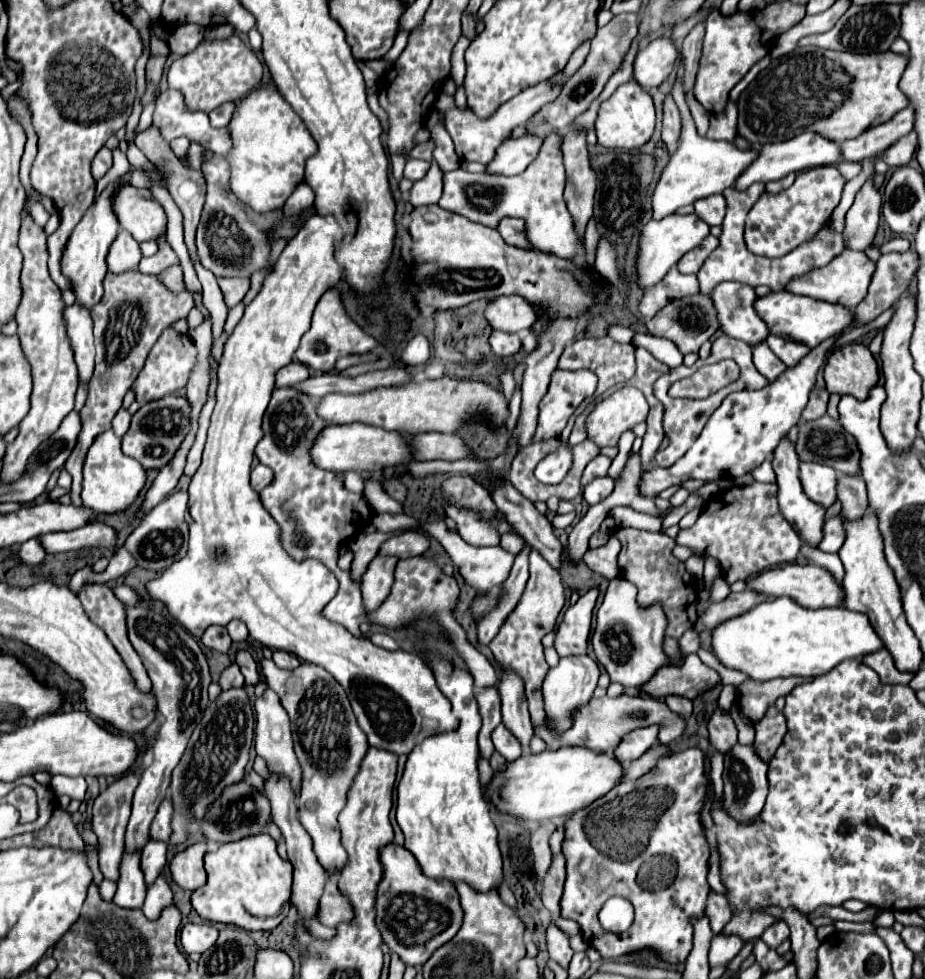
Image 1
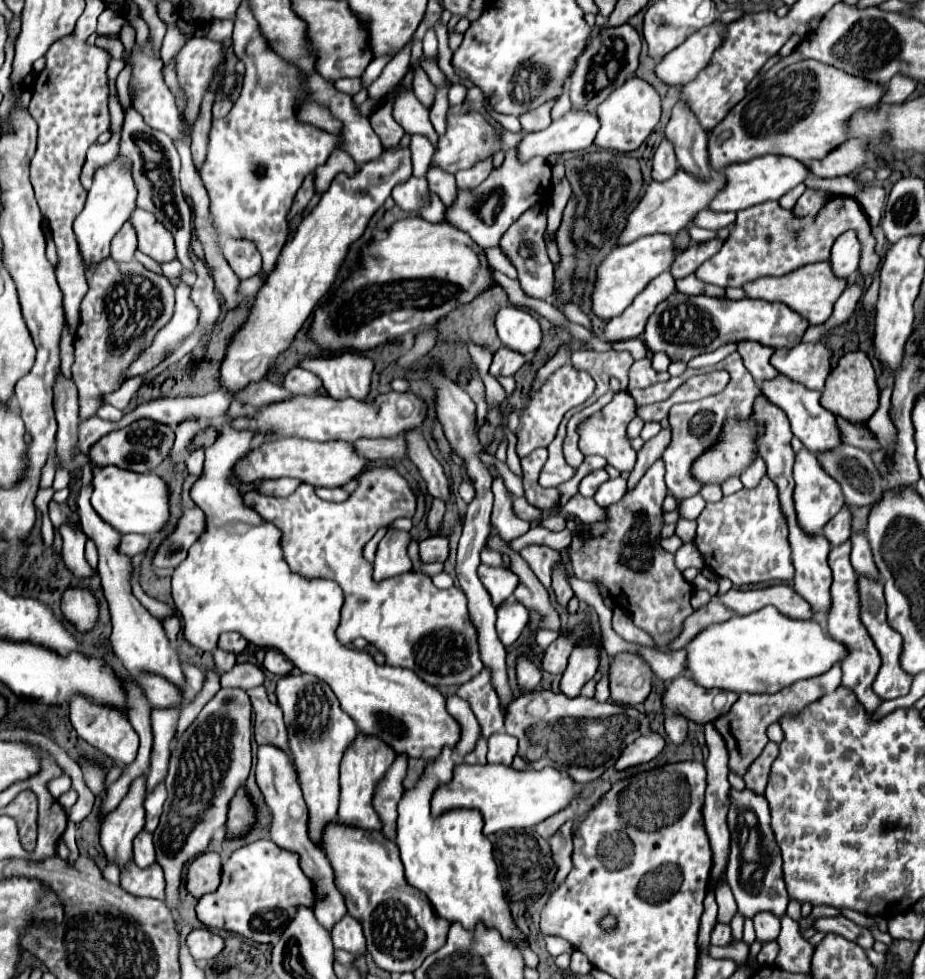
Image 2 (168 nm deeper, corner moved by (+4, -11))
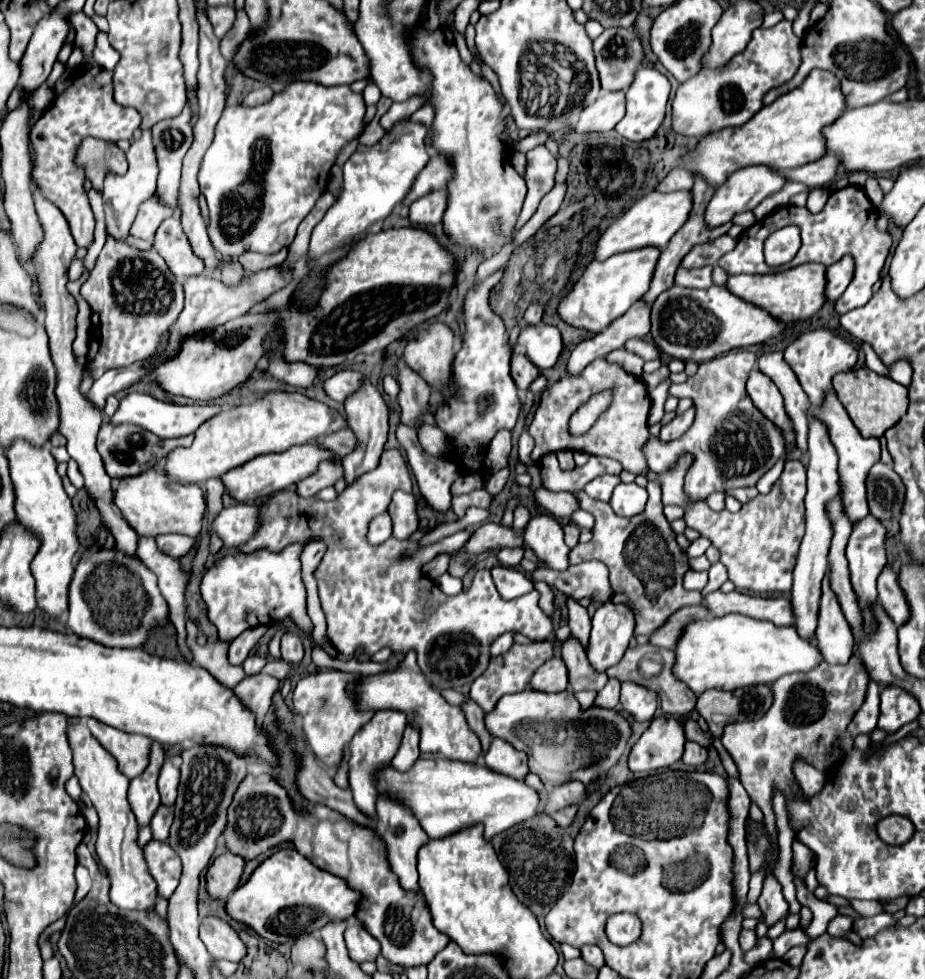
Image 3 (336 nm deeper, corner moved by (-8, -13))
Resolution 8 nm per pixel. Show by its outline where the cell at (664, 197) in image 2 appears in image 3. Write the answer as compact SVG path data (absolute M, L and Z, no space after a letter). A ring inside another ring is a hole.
M652 191L644 195L640 201L636 201L622 217L618 217L598 239L596 247L596 259L604 261L616 253L640 249L646 245L654 245L664 249L668 245L668 239L680 231L684 225L684 219L688 219L688 211L692 209L692 193L690 191L676 191L676 193L660 193Z

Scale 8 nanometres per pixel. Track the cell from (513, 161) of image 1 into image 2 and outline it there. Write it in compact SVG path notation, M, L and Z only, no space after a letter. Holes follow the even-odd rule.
M572 109L558 121L552 121L548 129L538 133L528 133L518 145L518 155L522 161L528 161L528 157L534 155L548 157L550 153L586 149L594 143L594 137L598 133L598 123L600 121L594 111Z

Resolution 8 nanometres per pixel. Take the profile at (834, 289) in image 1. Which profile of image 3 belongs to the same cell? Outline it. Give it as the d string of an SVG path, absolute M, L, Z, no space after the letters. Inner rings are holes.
M806 263L782 273L772 275L734 275L728 277L728 291L768 309L774 317L782 321L806 321L814 317L828 299L824 299L826 287L826 267L820 263Z

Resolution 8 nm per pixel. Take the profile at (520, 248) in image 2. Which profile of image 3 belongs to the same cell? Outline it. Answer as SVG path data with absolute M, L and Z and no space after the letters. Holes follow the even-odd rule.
M534 301L534 303L530 303L530 307L528 307L526 313L524 313L526 323L540 323L540 319L542 319L542 311L544 311L544 303L542 303L542 301Z

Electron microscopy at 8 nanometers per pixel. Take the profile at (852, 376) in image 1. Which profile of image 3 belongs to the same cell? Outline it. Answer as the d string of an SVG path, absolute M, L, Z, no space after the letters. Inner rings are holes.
M866 367L838 373L832 383L840 403L848 411L852 423L858 427L862 437L882 437L886 429L890 429L908 409L908 389Z

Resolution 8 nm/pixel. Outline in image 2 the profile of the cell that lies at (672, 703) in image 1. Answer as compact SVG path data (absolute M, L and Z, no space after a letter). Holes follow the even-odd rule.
M668 715L664 721L668 741L674 745L682 745L688 739L688 721L680 715Z

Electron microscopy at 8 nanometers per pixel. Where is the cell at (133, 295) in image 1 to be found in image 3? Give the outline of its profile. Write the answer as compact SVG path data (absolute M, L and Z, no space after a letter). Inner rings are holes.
M108 237L80 295L92 307L90 351L86 373L98 379L112 367L124 367L156 353L164 335L178 319L184 291L156 251L138 251L126 241Z

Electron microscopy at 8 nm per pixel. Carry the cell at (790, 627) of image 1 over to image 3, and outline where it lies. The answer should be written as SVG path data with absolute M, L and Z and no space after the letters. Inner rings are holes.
M724 615L706 617L700 623L694 621L684 629L676 645L674 675L698 695L708 689L734 691L752 685L772 685L782 675L808 673L820 663L820 649L814 641L800 637L796 627L776 627L746 615Z

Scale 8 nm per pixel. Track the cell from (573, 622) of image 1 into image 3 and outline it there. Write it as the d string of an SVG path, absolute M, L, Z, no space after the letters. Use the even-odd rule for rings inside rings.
M558 651L534 673L530 687L534 687L536 691L550 691L550 693L568 689L568 667Z

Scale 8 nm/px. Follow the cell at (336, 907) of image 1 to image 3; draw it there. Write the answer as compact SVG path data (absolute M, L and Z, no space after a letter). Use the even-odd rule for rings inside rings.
M362 925L348 927L344 939L346 939L348 953L356 963L374 961L380 955L380 943Z

